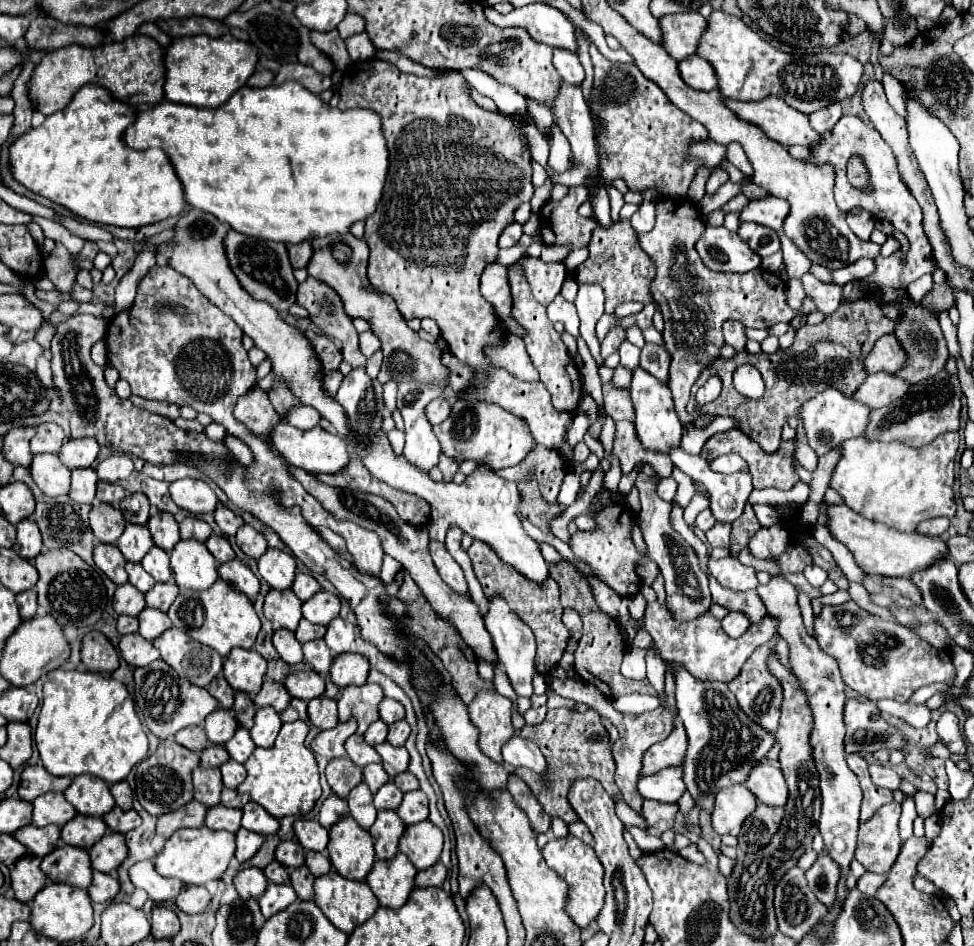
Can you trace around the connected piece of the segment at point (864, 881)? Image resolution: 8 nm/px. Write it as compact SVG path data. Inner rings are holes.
M866 872L858 879L856 887L858 887L862 893L866 893L866 895L874 895L876 889L884 883L884 879L886 879L886 875L876 875L876 873Z

